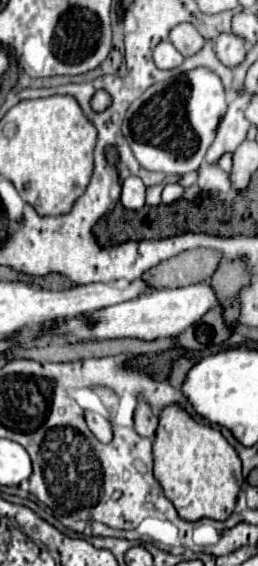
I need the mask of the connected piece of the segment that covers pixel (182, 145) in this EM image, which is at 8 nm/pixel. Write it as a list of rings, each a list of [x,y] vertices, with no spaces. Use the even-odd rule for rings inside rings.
[[[196,68],[178,80],[156,82],[136,98],[126,112],[122,134],[146,170],[186,174],[200,168],[222,114],[226,114],[226,94],[220,78],[206,68]]]

